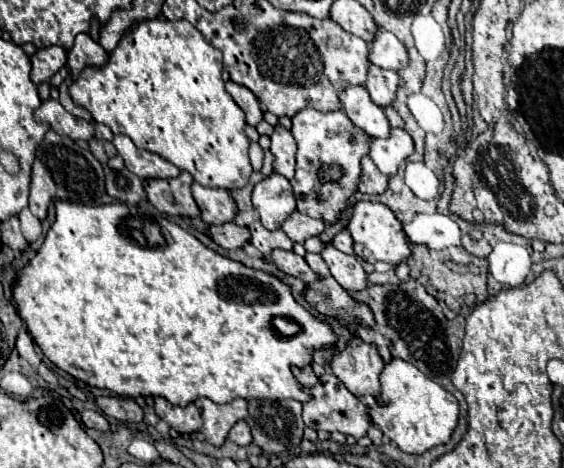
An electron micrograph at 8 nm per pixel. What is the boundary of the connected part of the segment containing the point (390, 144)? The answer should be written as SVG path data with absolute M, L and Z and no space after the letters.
M392 128L390 138L374 138L370 144L370 158L378 166L382 174L388 178L394 176L400 168L400 164L414 154L414 142L406 130Z

